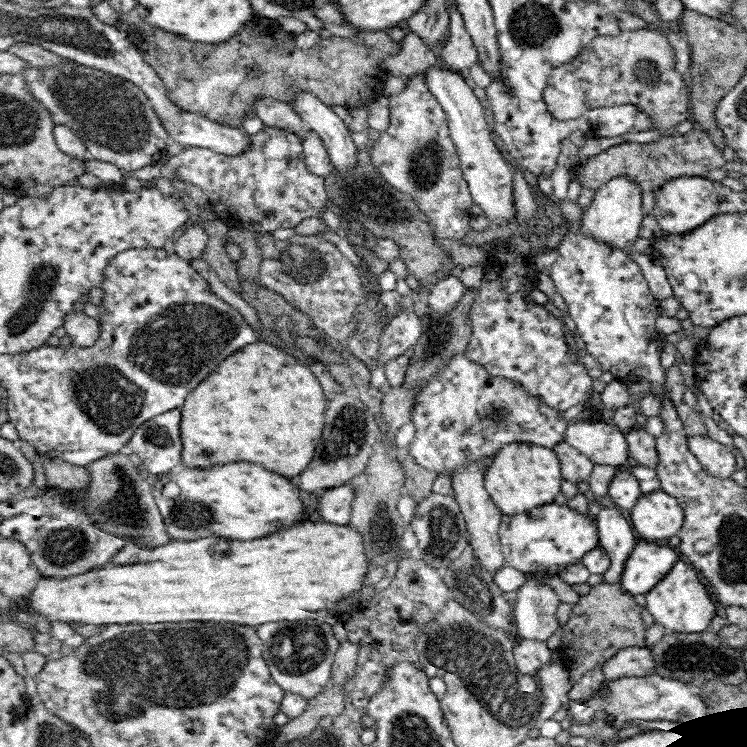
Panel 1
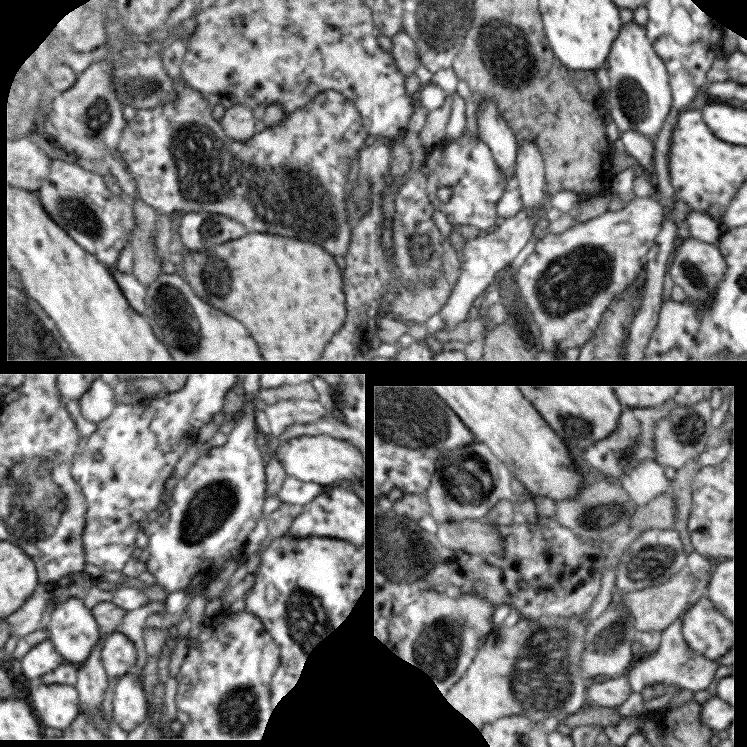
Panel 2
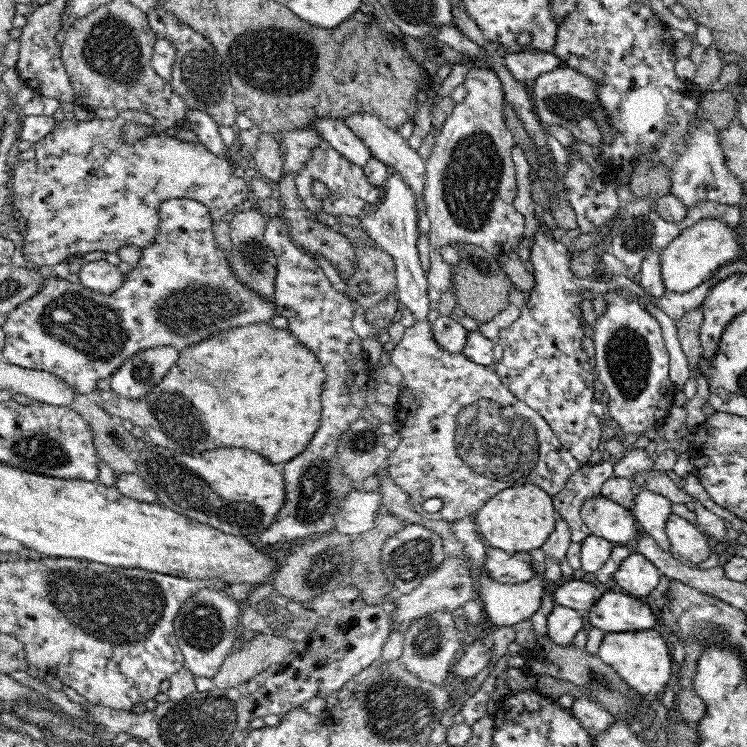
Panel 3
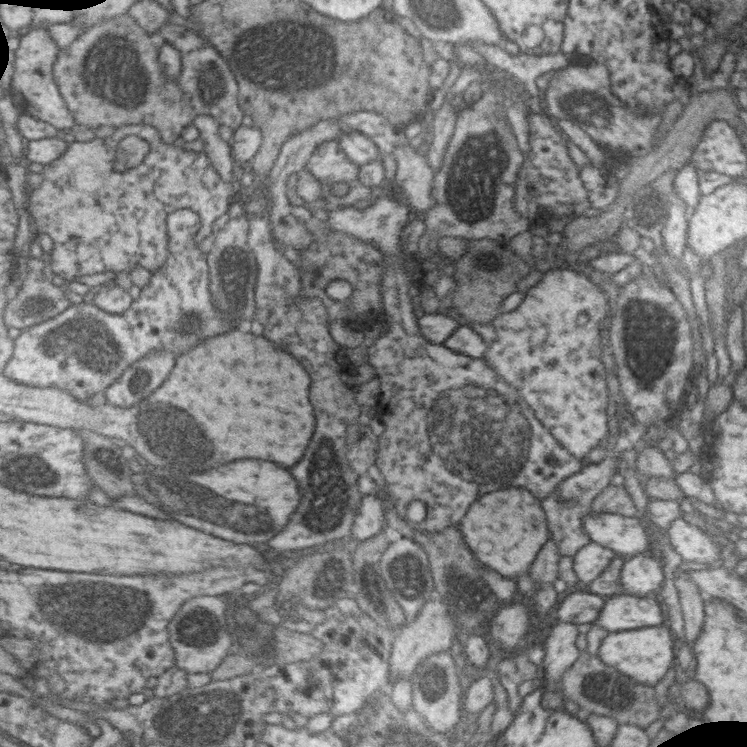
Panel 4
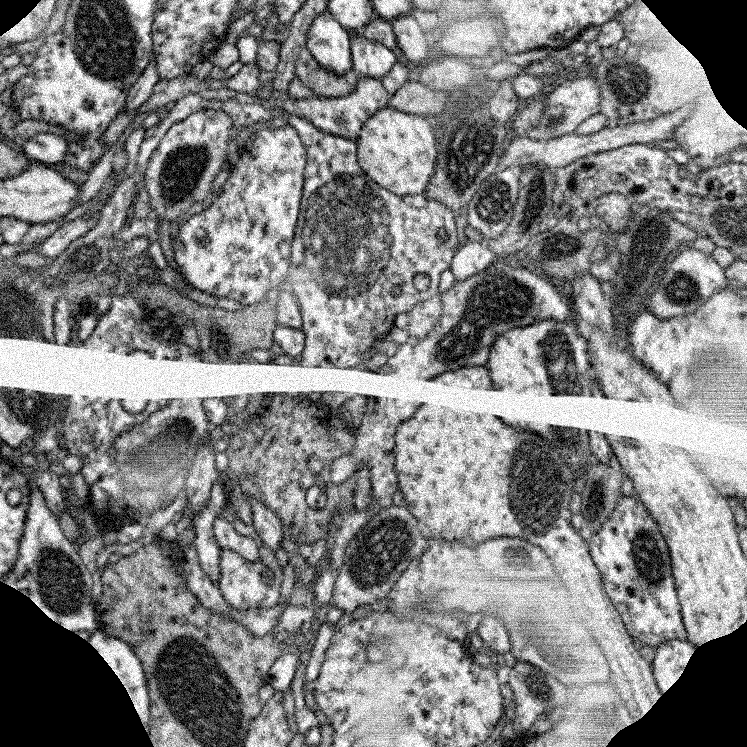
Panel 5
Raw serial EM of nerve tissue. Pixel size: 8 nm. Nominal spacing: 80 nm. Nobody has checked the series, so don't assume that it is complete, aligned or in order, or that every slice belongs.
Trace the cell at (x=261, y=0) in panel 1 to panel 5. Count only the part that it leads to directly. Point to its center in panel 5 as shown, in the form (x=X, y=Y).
(x=48, y=590)

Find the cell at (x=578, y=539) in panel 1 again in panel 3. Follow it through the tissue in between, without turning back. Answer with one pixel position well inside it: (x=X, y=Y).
(x=509, y=567)

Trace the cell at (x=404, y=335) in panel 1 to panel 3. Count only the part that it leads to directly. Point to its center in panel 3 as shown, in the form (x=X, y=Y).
(x=452, y=337)

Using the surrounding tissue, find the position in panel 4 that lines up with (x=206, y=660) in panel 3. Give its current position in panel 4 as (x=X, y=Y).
(x=208, y=655)

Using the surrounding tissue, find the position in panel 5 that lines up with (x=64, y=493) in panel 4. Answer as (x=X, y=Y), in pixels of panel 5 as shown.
(x=643, y=524)

